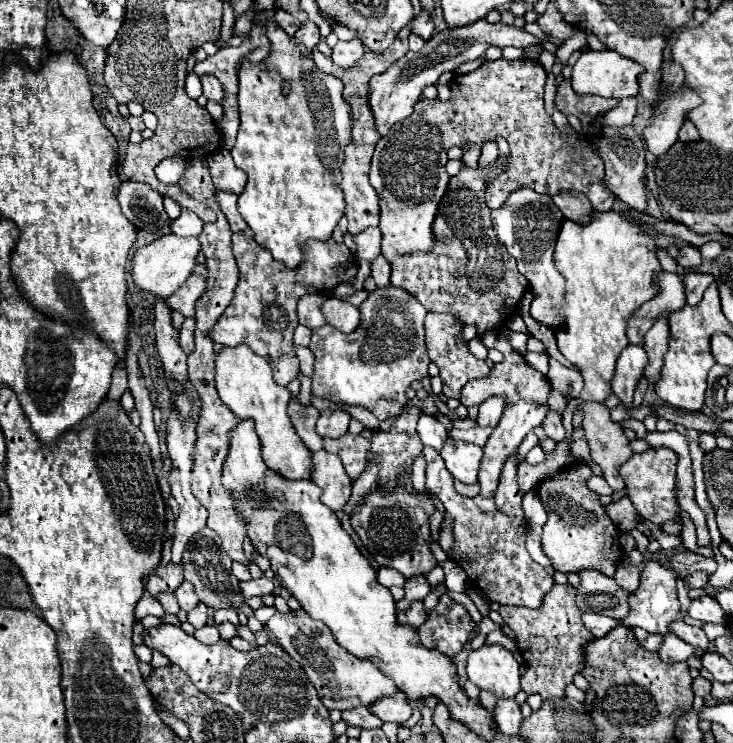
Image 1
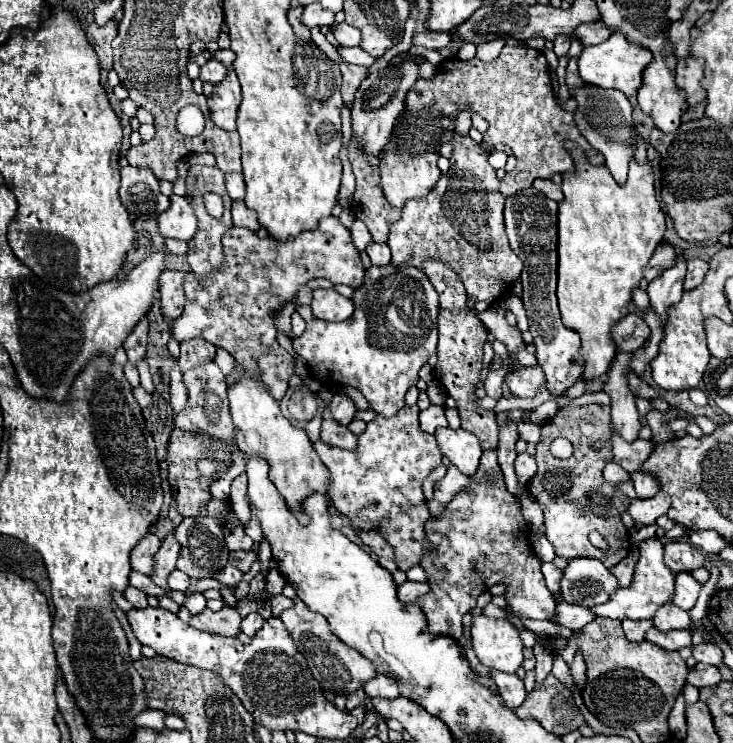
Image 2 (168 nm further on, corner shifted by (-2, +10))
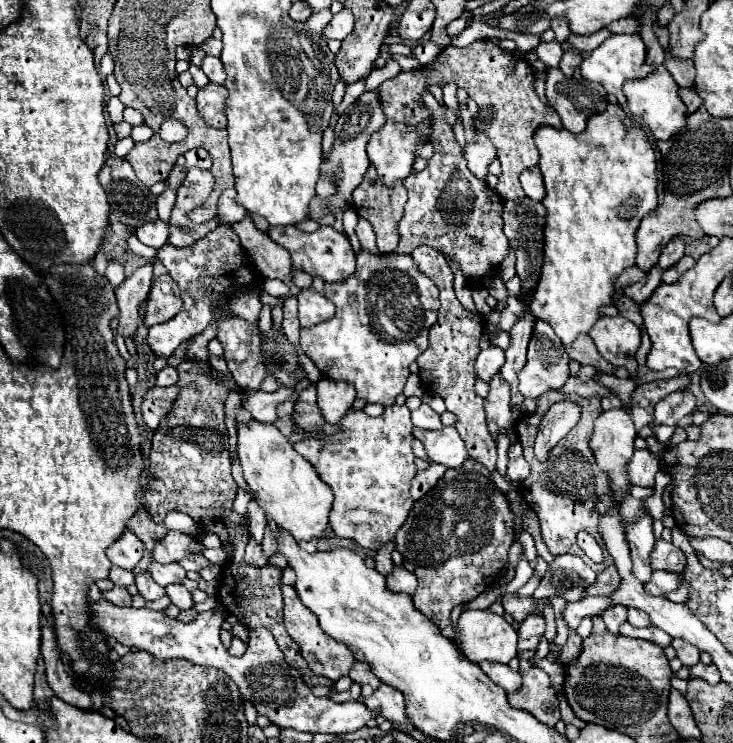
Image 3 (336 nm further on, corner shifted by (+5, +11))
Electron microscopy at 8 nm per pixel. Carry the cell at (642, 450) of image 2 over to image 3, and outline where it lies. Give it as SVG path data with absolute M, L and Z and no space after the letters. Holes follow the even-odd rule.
M636 449L630 463L626 465L630 483L640 487L654 487L654 475L658 471L660 471L658 457L652 455L648 449Z

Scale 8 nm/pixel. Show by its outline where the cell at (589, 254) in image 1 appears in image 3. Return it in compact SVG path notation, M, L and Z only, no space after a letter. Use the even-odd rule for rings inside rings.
M608 105L602 115L594 115L580 135L568 133L566 129L540 127L534 141L540 151L538 167L546 185L546 197L542 201L546 207L546 225L544 267L528 311L536 319L550 323L554 333L562 339L562 345L570 347L578 335L588 335L602 315L600 309L612 303L618 275L636 261L638 225L658 205L656 155L642 125L628 119L618 105Z

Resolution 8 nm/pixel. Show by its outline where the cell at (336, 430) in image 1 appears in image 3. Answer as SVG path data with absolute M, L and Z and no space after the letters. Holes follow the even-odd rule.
M322 379L316 383L318 407L328 423L340 423L340 419L350 411L356 393L350 383Z

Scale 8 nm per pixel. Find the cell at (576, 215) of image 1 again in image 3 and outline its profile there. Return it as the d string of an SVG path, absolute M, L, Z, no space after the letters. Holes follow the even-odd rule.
M532 167L528 171L524 171L520 175L520 183L522 183L522 189L524 193L530 197L530 199L536 199L536 201L542 201L546 197L546 189L544 189L544 183L542 183L542 173L538 167Z

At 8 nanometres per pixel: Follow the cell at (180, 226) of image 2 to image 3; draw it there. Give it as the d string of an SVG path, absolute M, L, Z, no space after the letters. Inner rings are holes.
M156 219L156 221L150 221L148 225L136 229L136 237L144 243L144 245L150 245L154 249L160 249L162 245L168 243L168 223L164 223L162 219Z

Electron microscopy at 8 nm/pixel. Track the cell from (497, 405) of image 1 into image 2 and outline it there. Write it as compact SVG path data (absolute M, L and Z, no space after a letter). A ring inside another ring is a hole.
M491 364L487 366L487 378L483 382L485 390L487 390L487 396L493 396L493 398L501 398L501 386L503 386L503 380L505 380L505 374L507 374L507 368L501 366L501 368L493 368Z

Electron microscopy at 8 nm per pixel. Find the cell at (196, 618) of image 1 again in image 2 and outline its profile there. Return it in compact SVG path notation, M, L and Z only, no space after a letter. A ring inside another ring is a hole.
M189 592L185 594L185 602L183 606L191 612L191 614L199 614L205 608L205 596L201 592Z

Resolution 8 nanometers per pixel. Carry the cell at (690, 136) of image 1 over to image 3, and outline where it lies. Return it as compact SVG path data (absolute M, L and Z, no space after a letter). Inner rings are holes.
M680 89L678 93L680 93L682 101L686 103L686 107L688 107L688 113L696 111L698 107L702 107L702 99L700 99L700 95L698 95L694 89Z

